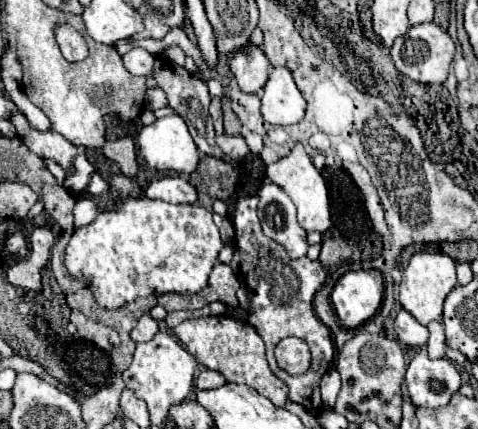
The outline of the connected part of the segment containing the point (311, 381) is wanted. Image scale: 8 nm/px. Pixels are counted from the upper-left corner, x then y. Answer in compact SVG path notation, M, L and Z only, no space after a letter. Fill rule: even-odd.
M240 198L236 204L234 212L234 228L236 228L236 250L234 250L234 260L232 260L232 270L242 282L242 288L238 290L238 300L240 306L248 310L248 322L256 328L256 332L264 338L266 342L266 358L272 368L272 372L282 378L290 394L288 398L292 402L298 402L306 406L312 412L318 412L322 402L318 394L318 386L322 376L328 372L330 362L334 358L334 342L328 326L316 318L314 314L314 294L322 288L326 280L326 271L320 262L312 262L306 256L300 260L288 258L288 252L280 248L274 240L266 238L262 228L260 228L260 218L256 214L256 204L258 198ZM286 336L296 336L306 340L310 354L312 354L312 364L304 376L290 376L280 370L274 349L276 344L286 338Z

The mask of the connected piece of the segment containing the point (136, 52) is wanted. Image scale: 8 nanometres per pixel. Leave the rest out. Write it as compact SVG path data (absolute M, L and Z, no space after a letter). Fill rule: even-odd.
M132 48L130 52L126 52L122 56L124 66L128 68L128 72L132 72L134 76L150 76L152 74L152 64L154 64L154 56L150 52L146 52L144 48Z

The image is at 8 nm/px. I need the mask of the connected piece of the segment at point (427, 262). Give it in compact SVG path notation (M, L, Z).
M414 254L402 274L398 300L404 310L408 310L420 324L430 324L432 320L442 320L442 304L448 292L456 286L456 262L446 254Z

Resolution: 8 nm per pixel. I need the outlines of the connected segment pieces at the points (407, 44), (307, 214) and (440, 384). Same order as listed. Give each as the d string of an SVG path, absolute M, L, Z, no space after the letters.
M434 22L418 24L408 28L408 32L394 40L390 48L390 56L394 66L408 78L422 82L422 84L444 84L448 76L448 68L454 56L454 42L452 38Z
M296 144L288 156L266 166L266 176L290 196L290 200L294 202L294 206L298 210L298 224L306 232L326 232L332 226L326 182L320 176L320 172L314 168L314 164L312 164L310 156L306 154L306 150L302 148L302 144Z
M422 348L406 370L406 388L414 406L440 408L458 392L460 374L454 362L448 358L430 360L426 348Z

